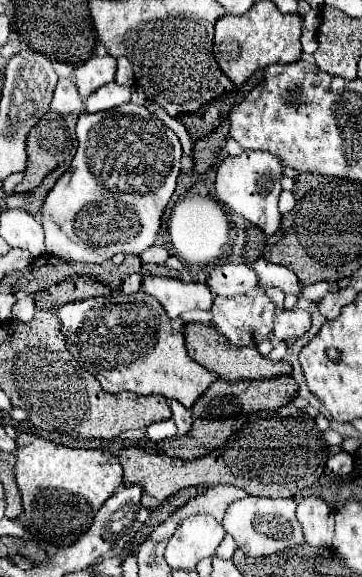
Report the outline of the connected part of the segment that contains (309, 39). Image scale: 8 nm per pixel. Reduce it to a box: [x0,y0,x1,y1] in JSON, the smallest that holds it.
[300,31,318,53]

